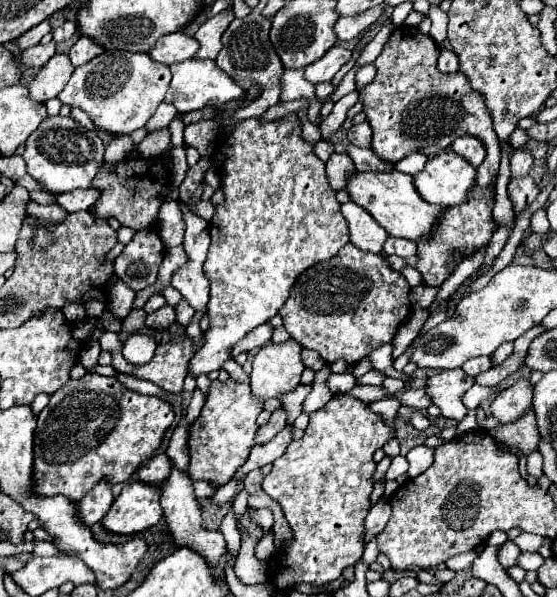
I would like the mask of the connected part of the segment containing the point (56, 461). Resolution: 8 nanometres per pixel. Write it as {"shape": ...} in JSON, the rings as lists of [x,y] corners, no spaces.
{"shape":[[[87,372],[79,380],[69,380],[61,386],[37,416],[35,428],[35,464],[33,482],[39,496],[63,494],[71,500],[81,500],[101,478],[109,478],[111,484],[129,480],[137,468],[147,462],[159,448],[165,430],[173,424],[175,412],[171,404],[157,396],[143,396],[125,388],[117,378]]]}

